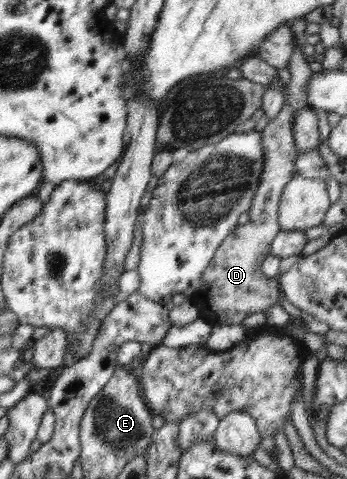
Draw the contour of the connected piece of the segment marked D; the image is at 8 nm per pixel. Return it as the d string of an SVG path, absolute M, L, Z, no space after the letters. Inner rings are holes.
M305 16L292 20L290 29L294 31L295 47L292 58L288 60L288 98L285 104L276 114L274 120L270 120L260 133L260 141L264 146L264 169L260 175L258 189L254 193L252 205L248 211L249 221L244 226L238 226L226 240L218 247L213 262L202 275L202 286L199 292L190 297L192 305L198 309L199 318L216 325L238 326L251 314L267 312L269 308L279 303L281 289L278 278L268 279L261 271L264 259L269 255L270 245L274 237L280 233L278 223L279 201L286 184L295 176L294 161L299 151L294 145L294 119L300 109L309 107L306 85L313 75L310 70L309 59L303 54L306 45L306 27L309 23Z

